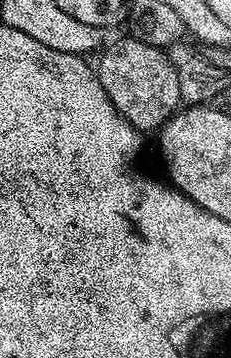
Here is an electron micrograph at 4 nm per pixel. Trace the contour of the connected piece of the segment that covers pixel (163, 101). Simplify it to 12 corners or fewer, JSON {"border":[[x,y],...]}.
{"border":[[130,37],[97,74],[117,113],[158,132],[180,110],[177,66]]}

